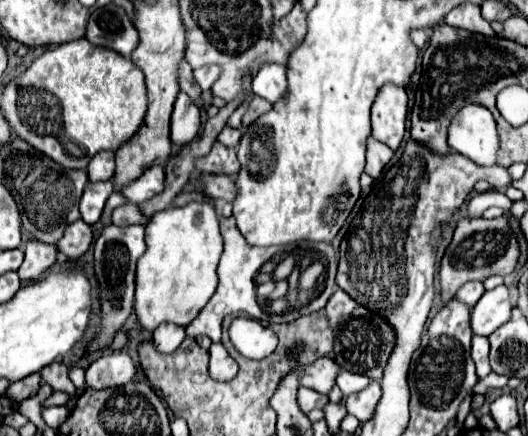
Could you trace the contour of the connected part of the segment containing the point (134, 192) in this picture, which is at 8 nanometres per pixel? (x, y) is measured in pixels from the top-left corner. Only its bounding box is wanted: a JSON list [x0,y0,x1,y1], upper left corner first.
[120,165,164,203]

